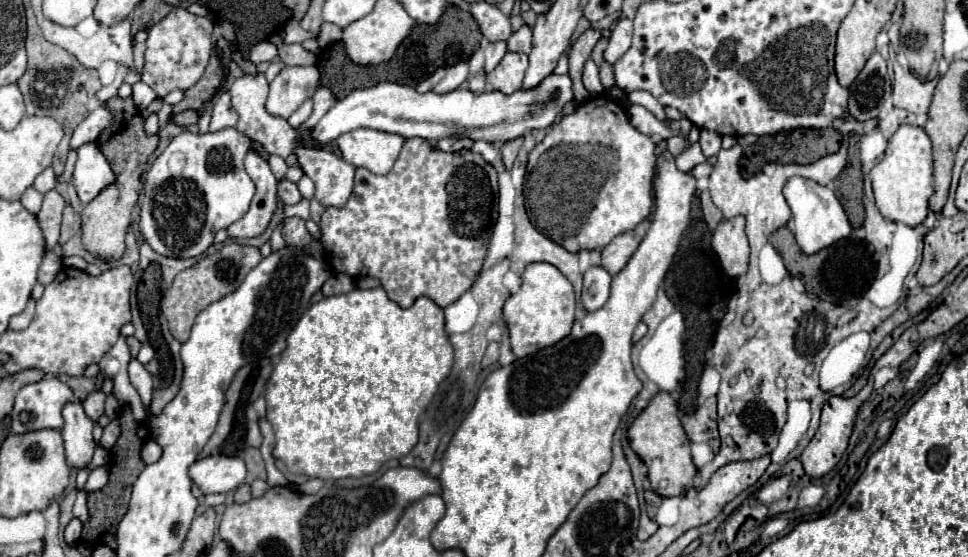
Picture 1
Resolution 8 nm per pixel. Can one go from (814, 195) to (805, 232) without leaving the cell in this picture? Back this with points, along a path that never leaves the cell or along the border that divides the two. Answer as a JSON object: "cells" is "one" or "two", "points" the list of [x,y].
{"cells":"one","points":[[804,214]]}

